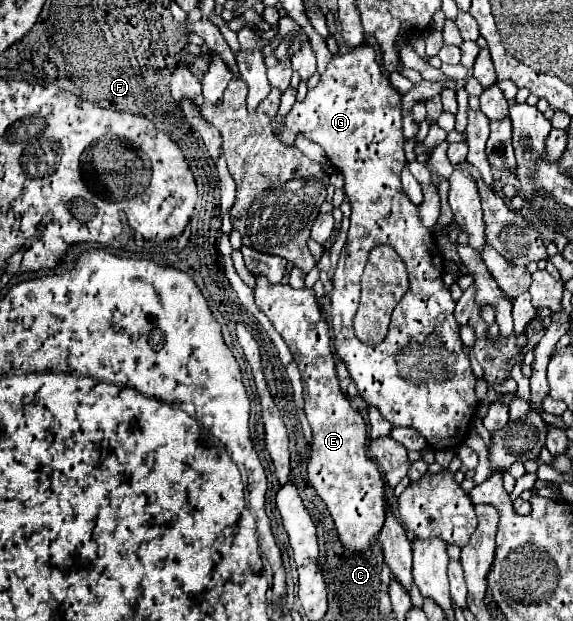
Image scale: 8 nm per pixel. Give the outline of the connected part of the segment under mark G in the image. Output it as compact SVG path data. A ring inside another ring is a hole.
M359 45L351 49L345 55L335 55L325 73L321 75L321 81L315 89L311 89L303 103L295 103L289 115L285 117L285 127L279 133L279 139L283 143L293 145L295 135L303 133L311 141L319 143L327 155L327 159L335 165L337 171L341 171L345 179L345 193L351 203L351 227L347 235L347 243L341 251L335 275L333 275L333 293L331 293L331 325L333 325L333 343L337 355L345 361L351 379L355 381L359 395L365 403L377 407L381 415L391 425L401 427L413 427L417 429L427 443L433 449L447 449L457 447L463 443L467 425L477 409L477 397L475 397L475 375L469 365L469 357L461 349L459 339L459 325L453 319L453 307L455 301L449 295L449 289L445 287L441 275L443 275L443 257L437 251L433 237L427 227L419 221L417 205L409 201L409 197L403 193L399 175L401 169L407 165L405 153L403 153L403 131L401 131L401 95L397 89L389 85L389 79L381 73L377 61L375 61L375 49L371 45ZM377 243L389 243L395 247L399 257L407 265L409 273L409 291L403 295L401 303L393 309L391 327L381 345L365 345L357 339L353 331L353 317L357 313L357 279L363 273L365 259ZM415 343L421 345L423 351L415 351Z

